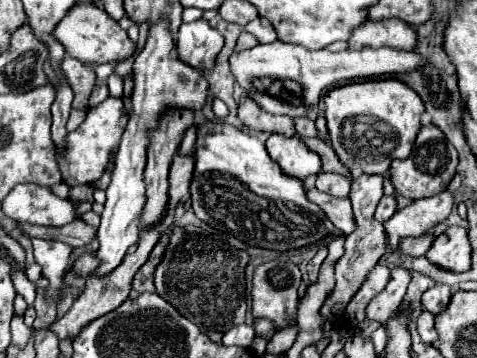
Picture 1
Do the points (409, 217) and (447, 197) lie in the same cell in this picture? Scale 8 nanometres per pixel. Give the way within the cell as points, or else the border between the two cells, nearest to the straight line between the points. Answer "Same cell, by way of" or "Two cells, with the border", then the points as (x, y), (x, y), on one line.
Same cell, by way of (438, 210)

